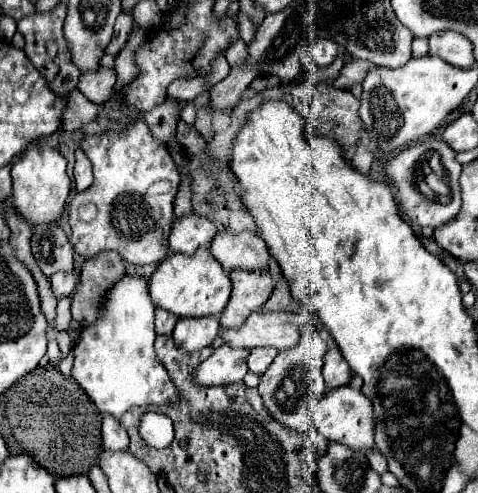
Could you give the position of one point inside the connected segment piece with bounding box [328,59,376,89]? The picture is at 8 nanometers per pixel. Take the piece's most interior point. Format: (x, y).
(352, 73)

